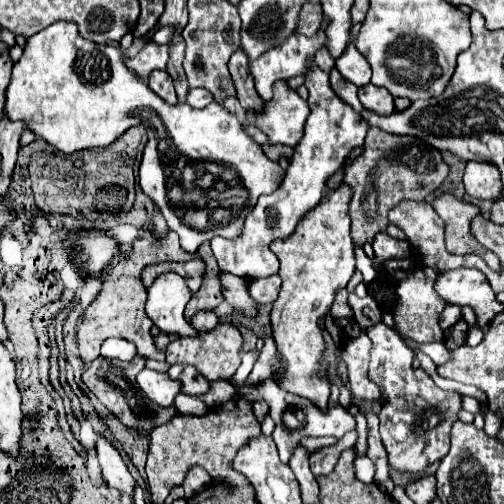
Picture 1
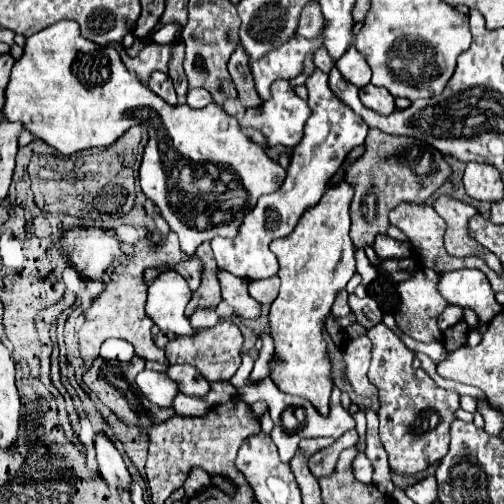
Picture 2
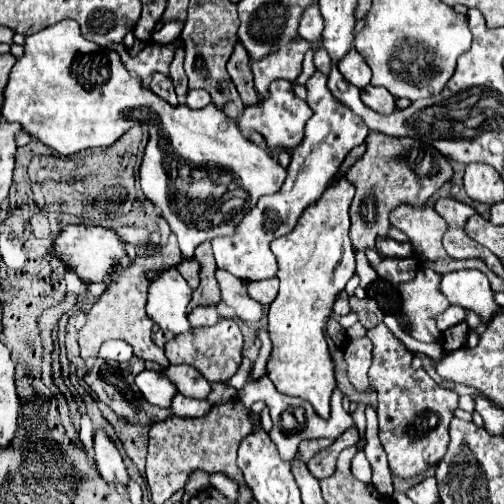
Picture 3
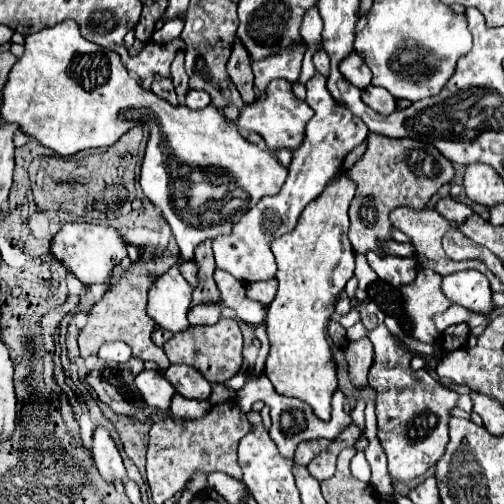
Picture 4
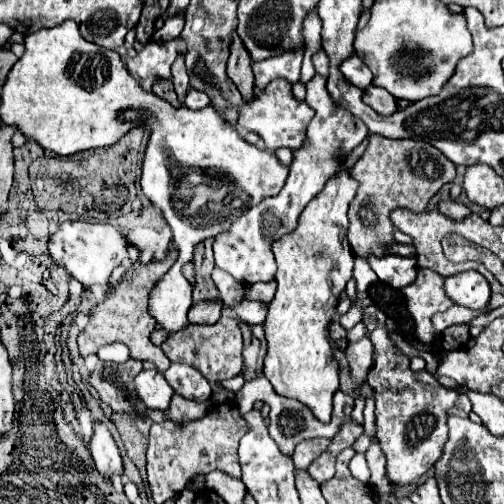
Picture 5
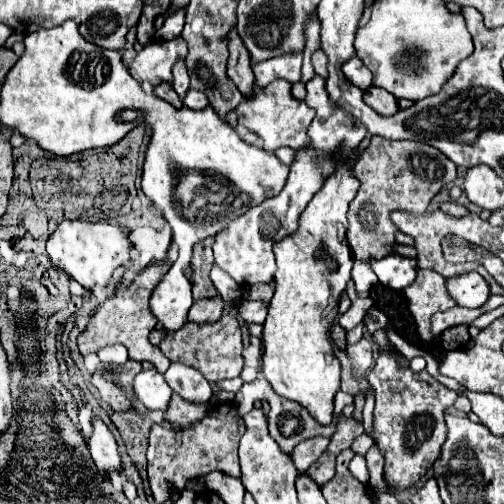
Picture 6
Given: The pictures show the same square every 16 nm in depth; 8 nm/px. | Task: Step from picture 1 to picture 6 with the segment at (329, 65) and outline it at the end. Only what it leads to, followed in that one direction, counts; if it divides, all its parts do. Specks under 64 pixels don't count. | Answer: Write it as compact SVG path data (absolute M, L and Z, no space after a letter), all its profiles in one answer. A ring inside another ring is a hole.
M316 50L316 52L314 52L312 64L314 64L316 74L320 74L320 76L324 76L324 78L328 76L328 58L326 58L326 54L324 54L322 50Z

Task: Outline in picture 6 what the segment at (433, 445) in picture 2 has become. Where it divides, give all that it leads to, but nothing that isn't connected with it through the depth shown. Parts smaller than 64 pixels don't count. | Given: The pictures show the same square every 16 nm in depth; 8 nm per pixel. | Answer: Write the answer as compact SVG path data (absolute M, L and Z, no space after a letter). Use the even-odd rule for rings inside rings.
M386 330L372 332L372 342L378 348L378 358L374 368L368 374L368 384L376 390L376 408L374 408L374 440L378 442L386 458L386 480L392 492L408 488L424 476L432 464L440 458L440 450L446 440L446 408L452 406L458 394L434 376L424 372L412 372L408 360L396 360L396 348L386 338Z

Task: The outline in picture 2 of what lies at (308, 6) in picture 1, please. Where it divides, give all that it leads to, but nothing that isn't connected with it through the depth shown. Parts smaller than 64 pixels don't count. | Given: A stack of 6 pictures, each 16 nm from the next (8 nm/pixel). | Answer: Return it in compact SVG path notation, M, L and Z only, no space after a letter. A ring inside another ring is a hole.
M318 3L307 4L300 15L297 33L308 39L318 36L323 29L324 18Z

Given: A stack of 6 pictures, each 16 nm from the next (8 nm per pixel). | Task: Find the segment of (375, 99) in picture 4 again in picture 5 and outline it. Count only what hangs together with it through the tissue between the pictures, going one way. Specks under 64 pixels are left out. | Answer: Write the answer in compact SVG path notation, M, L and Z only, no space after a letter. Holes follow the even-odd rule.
M368 86L364 92L362 92L362 100L374 108L378 114L384 114L384 116L390 116L392 112L398 110L398 102L392 94L388 94L388 90L384 88L376 88L376 86Z

